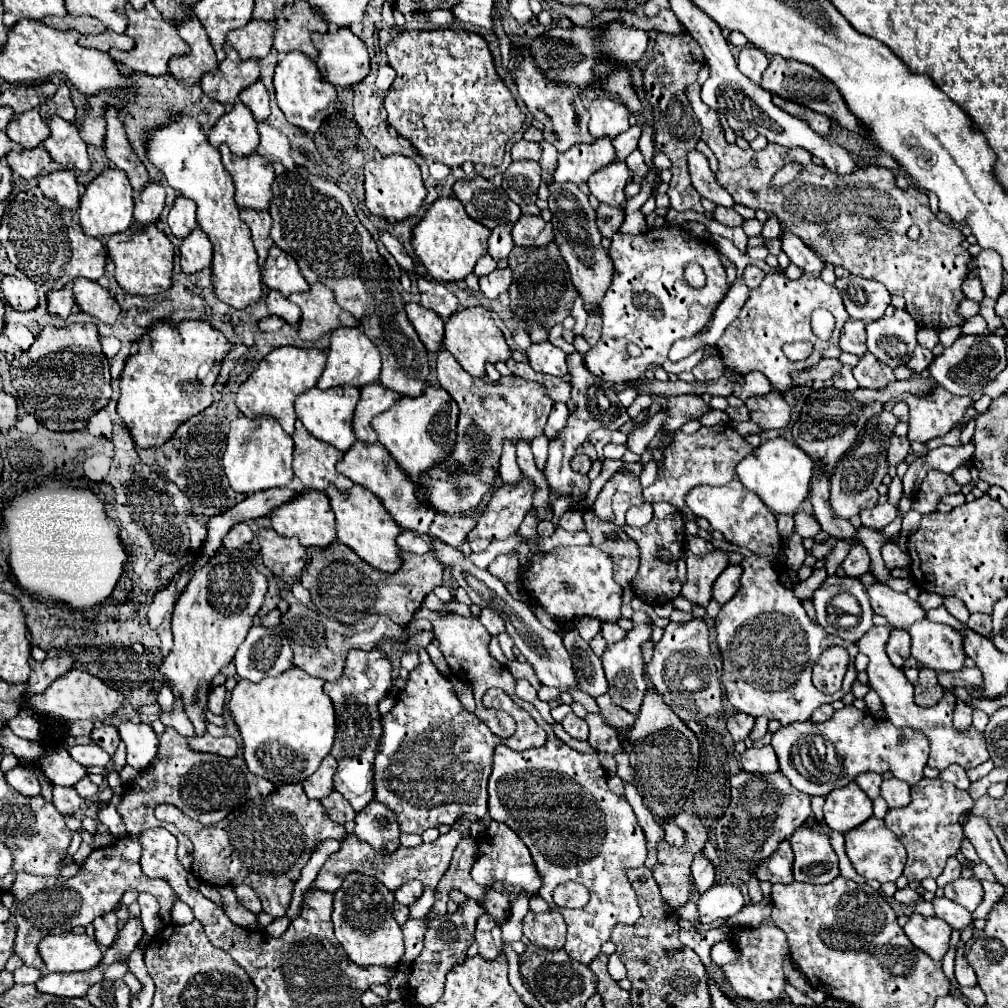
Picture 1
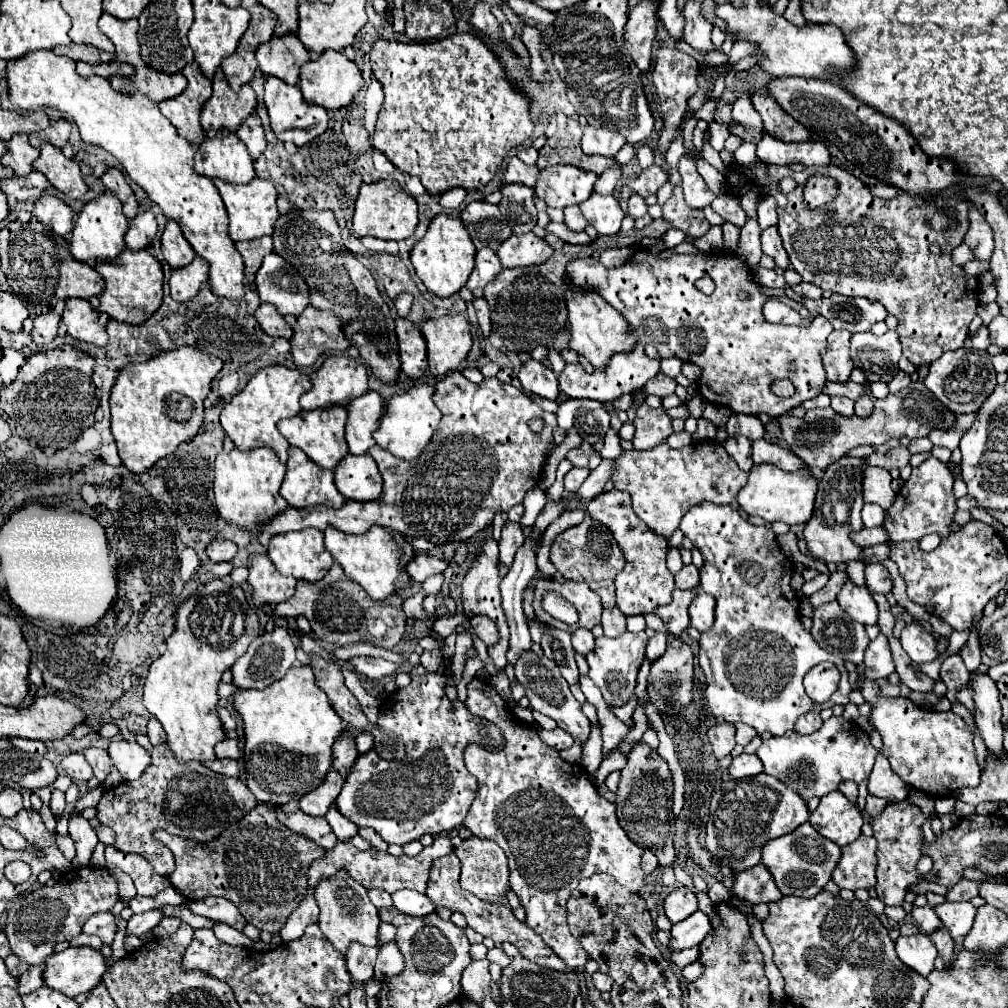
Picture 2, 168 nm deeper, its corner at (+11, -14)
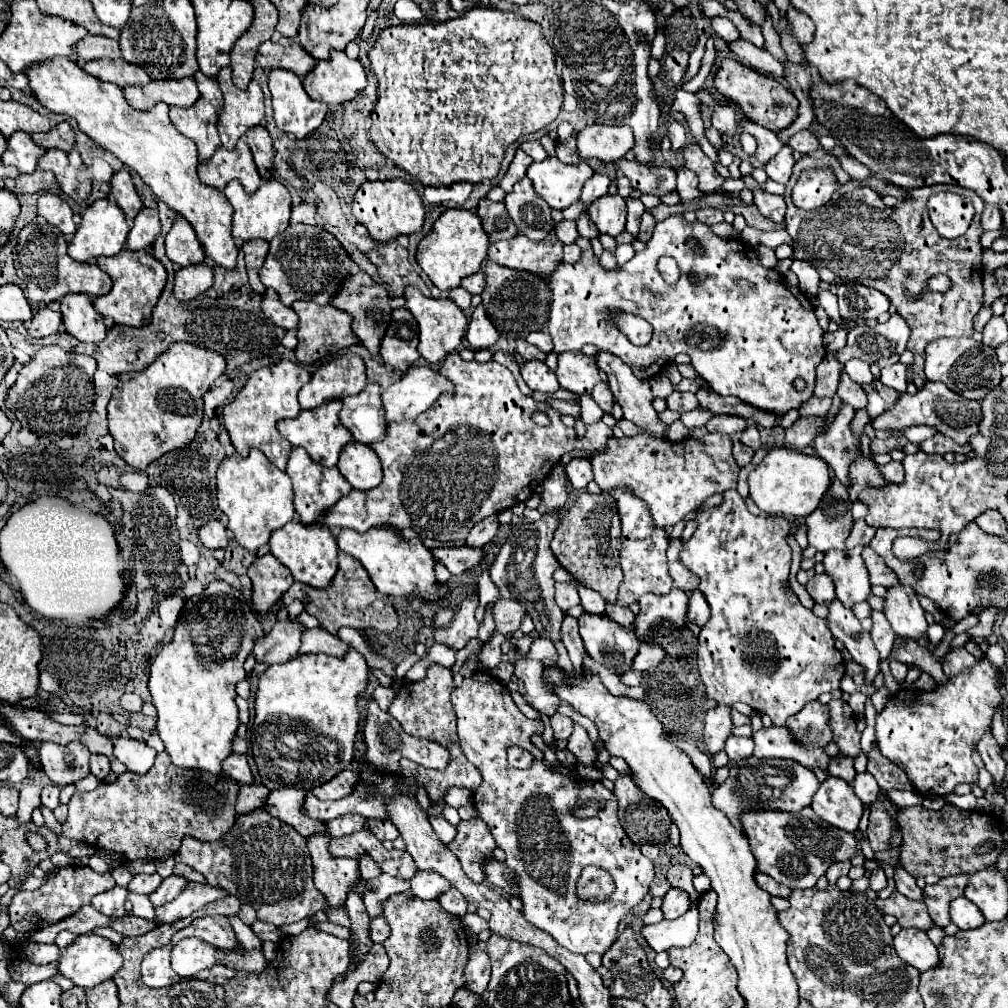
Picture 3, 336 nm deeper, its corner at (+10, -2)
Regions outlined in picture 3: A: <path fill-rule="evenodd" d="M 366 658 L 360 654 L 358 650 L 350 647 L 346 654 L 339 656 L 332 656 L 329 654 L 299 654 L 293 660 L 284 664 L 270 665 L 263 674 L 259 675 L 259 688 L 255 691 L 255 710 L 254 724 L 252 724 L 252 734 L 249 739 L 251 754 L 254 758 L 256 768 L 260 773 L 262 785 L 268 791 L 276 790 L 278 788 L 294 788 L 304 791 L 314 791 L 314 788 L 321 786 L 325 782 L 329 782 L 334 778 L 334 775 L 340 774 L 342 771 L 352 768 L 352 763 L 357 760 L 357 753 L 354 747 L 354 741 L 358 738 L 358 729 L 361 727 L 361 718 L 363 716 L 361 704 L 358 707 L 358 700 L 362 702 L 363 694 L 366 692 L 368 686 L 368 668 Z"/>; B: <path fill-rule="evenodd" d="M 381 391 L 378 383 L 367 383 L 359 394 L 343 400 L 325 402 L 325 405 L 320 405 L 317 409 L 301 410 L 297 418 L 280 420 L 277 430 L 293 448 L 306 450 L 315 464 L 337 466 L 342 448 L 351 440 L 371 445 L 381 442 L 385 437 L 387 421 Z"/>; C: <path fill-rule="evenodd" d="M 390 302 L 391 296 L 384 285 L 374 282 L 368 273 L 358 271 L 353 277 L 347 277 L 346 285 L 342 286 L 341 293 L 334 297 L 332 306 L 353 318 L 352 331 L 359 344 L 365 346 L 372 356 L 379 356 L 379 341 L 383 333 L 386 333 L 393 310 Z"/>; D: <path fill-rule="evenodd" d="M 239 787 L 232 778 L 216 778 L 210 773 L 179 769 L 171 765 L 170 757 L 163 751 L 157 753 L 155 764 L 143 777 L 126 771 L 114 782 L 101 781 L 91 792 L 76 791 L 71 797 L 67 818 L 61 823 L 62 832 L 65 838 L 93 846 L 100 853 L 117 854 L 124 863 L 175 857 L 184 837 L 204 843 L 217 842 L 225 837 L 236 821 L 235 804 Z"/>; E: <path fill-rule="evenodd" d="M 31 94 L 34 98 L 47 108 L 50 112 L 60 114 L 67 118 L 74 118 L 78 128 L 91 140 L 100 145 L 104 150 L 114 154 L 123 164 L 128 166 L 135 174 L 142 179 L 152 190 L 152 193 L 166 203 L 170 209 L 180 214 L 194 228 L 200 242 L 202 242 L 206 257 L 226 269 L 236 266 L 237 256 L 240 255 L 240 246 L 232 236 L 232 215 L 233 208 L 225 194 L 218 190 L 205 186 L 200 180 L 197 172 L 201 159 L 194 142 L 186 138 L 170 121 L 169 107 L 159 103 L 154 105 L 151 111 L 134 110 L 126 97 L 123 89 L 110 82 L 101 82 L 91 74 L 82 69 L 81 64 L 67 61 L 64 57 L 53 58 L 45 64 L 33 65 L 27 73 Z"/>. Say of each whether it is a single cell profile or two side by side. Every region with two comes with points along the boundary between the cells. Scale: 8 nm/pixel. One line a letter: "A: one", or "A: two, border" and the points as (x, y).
A: one
B: two, border (341, 400), (342, 405), (339, 409), (338, 419), (353, 439)
C: one
D: one
E: one

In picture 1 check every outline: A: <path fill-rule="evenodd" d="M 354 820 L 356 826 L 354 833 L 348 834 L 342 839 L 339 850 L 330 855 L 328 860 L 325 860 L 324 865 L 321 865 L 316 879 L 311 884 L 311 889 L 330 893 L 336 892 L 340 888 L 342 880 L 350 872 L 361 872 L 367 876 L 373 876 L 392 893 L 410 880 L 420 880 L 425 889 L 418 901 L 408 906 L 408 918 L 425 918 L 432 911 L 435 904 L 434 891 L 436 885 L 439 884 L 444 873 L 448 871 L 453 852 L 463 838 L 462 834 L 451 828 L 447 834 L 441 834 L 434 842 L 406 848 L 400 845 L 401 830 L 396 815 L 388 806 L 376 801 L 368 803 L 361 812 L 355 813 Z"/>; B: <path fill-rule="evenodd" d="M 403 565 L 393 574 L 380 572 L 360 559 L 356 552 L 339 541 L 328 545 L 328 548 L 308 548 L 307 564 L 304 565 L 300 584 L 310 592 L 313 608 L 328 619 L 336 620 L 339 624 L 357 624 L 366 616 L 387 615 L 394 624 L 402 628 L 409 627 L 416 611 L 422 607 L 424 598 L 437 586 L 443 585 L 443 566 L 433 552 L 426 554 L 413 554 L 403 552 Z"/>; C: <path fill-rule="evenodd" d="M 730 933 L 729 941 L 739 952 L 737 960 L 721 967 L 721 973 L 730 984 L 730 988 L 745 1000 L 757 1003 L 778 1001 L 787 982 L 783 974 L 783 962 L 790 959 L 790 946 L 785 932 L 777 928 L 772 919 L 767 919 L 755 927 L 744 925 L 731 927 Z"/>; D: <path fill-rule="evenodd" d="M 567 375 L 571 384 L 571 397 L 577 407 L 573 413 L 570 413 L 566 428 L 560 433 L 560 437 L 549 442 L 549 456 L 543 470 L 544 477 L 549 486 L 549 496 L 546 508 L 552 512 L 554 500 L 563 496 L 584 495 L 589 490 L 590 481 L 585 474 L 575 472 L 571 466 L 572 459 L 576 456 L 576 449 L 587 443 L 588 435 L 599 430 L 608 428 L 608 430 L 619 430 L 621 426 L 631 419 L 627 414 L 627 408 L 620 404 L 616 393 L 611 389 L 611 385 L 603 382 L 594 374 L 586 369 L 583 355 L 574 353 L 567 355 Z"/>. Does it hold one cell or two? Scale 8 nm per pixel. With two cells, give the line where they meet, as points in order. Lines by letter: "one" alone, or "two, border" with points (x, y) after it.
A: two, border (353, 834), (359, 839), (363, 839), (375, 851), (380, 853), (390, 853), (400, 846)
B: one
C: one
D: one

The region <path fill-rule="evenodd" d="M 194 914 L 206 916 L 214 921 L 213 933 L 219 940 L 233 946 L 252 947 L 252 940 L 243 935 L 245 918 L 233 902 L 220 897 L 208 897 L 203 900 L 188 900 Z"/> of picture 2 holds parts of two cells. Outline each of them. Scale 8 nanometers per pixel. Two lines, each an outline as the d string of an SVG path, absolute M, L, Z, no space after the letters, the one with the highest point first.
M208 897L203 900L188 900L188 905L194 914L206 916L212 921L223 922L229 927L243 930L246 925L245 918L233 902L220 897Z
M214 921L212 929L215 936L217 936L219 940L226 942L226 944L243 948L252 947L252 940L243 935L242 931L229 927L228 924Z

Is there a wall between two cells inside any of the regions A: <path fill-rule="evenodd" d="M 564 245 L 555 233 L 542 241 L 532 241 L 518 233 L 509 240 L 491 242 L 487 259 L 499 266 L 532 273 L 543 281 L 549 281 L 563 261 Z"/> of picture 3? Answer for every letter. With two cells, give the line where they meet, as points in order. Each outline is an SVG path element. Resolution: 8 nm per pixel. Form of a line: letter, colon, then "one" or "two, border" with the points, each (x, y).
A: one

